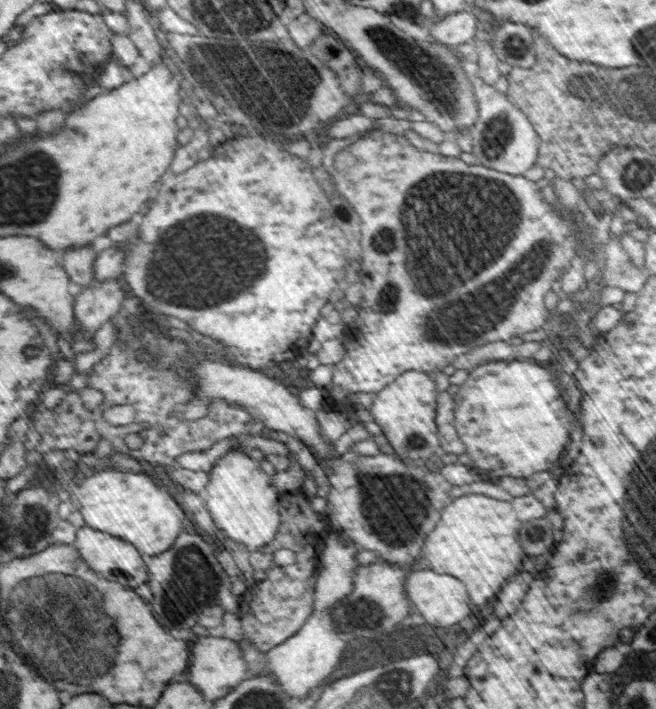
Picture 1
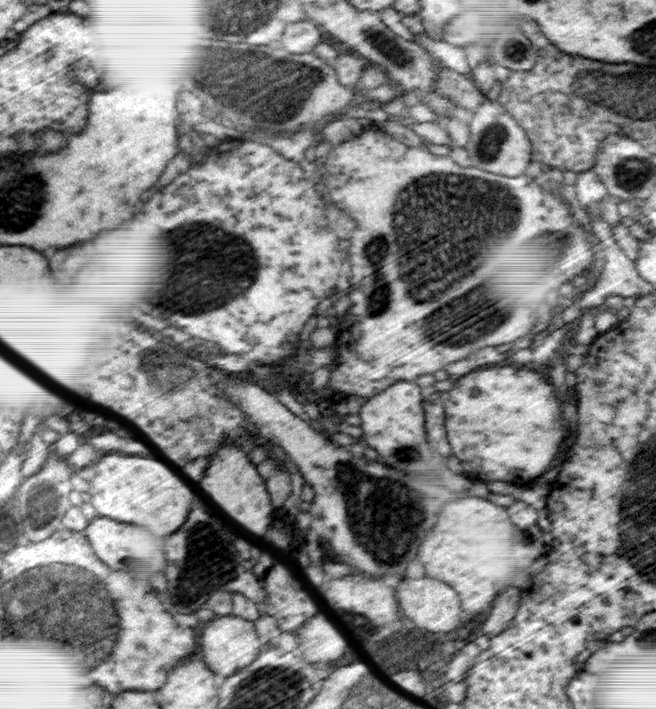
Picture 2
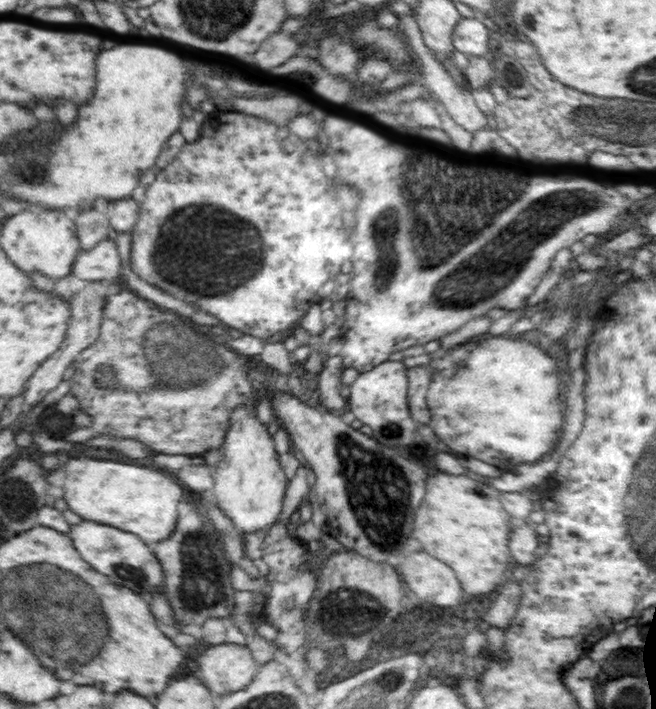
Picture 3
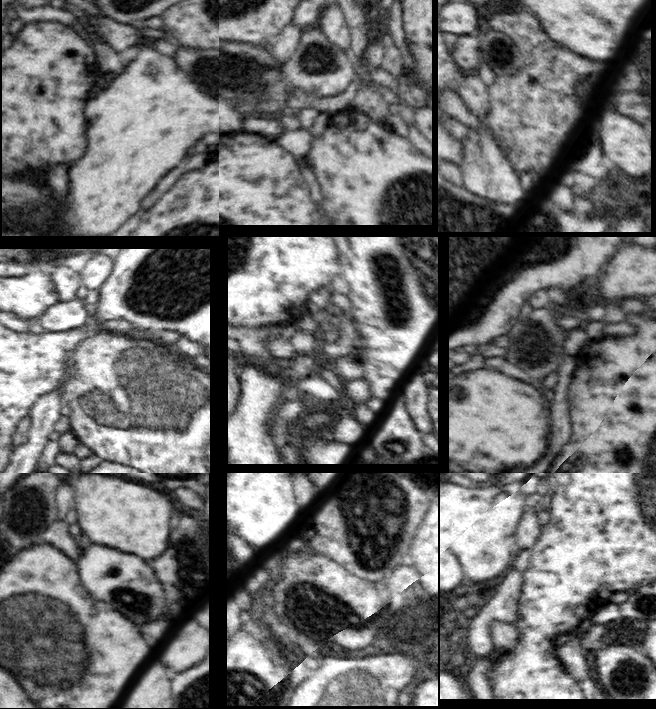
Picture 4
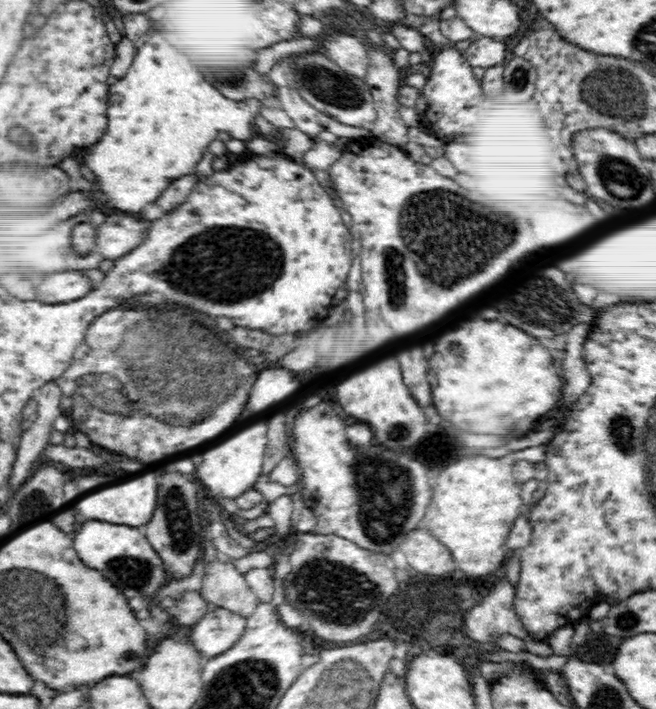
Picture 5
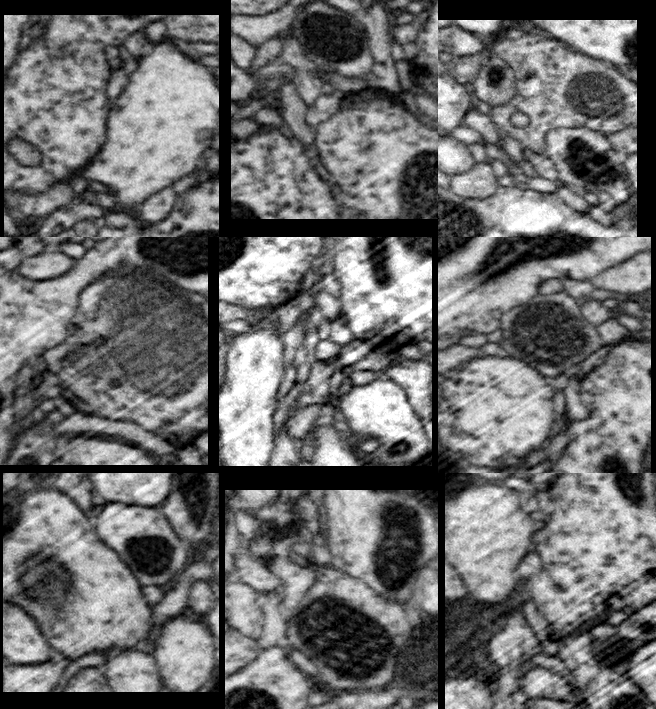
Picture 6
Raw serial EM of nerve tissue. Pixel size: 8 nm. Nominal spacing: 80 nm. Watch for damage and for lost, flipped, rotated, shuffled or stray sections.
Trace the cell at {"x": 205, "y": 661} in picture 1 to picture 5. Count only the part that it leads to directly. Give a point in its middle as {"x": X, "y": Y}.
{"x": 218, "y": 633}

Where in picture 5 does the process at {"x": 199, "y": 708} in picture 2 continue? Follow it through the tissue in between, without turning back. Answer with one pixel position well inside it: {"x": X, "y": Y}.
{"x": 171, "y": 678}

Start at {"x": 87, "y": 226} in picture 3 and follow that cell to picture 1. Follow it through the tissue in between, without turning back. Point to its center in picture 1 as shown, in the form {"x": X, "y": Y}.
{"x": 79, "y": 264}

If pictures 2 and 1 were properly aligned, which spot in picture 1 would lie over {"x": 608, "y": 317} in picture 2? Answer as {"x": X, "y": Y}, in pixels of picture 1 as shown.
{"x": 612, "y": 312}

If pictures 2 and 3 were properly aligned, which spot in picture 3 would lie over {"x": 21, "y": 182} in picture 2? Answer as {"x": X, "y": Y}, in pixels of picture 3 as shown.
{"x": 36, "y": 145}

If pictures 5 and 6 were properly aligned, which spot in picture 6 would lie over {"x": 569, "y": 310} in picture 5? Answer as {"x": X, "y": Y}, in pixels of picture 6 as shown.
{"x": 574, "y": 339}

